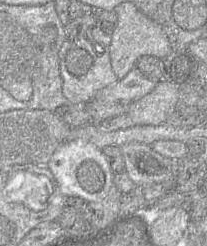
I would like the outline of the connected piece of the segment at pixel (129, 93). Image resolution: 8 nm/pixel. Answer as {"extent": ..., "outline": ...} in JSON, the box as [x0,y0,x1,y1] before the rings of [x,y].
{"extent":[94,66,157,102],"outline":[[[135,66],[115,83],[101,89],[94,96],[98,101],[134,102],[151,92],[157,82],[144,76]]]}

